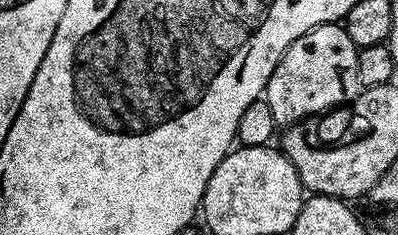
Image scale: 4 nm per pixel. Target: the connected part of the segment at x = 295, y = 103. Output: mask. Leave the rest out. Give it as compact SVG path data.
M341 23L320 25L295 39L275 67L263 94L277 126L296 125L356 101L362 91L357 51L357 44Z

